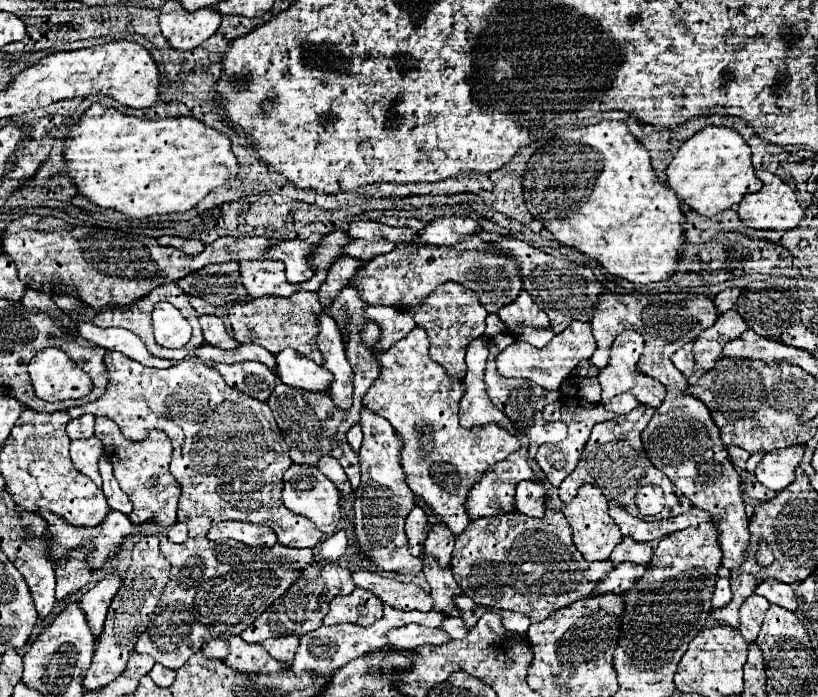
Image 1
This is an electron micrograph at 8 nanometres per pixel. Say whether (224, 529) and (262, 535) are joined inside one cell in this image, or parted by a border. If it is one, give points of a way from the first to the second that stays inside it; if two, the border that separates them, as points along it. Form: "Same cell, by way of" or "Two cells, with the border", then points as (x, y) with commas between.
Same cell, by way of (245, 537)

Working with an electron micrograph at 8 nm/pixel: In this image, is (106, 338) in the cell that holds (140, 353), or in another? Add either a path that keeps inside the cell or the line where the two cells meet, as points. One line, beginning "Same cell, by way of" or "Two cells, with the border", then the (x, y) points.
Same cell, by way of (123, 339)

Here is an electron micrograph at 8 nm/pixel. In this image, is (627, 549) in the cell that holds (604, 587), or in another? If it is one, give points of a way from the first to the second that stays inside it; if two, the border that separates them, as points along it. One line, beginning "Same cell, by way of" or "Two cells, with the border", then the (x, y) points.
Two cells, with the border (613, 567), (618, 567), (620, 564), (623, 564), (624, 562), (647, 565)

